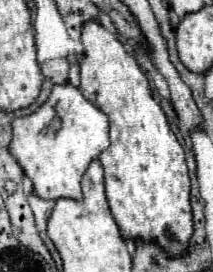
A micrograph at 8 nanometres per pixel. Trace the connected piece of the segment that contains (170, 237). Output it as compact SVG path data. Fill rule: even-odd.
M96 20L82 24L84 58L80 62L80 92L110 120L110 146L100 154L106 196L124 238L156 240L170 256L182 256L192 234L190 178L184 148L172 132L166 114L154 100L150 84L136 58Z

